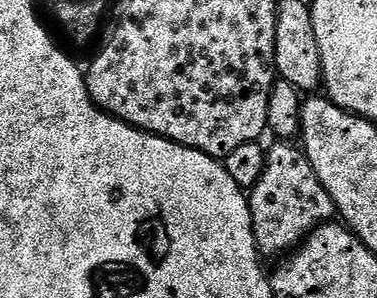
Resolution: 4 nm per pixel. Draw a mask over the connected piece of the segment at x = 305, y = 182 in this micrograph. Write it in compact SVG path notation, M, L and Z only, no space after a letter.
M293 141L274 143L265 157L263 177L259 177L259 181L248 192L257 249L265 257L277 255L280 251L288 252L294 245L300 244L310 231L322 227L337 215L337 206L331 201L331 193L323 189L323 181L319 181L315 169L311 169L311 161L304 150Z

